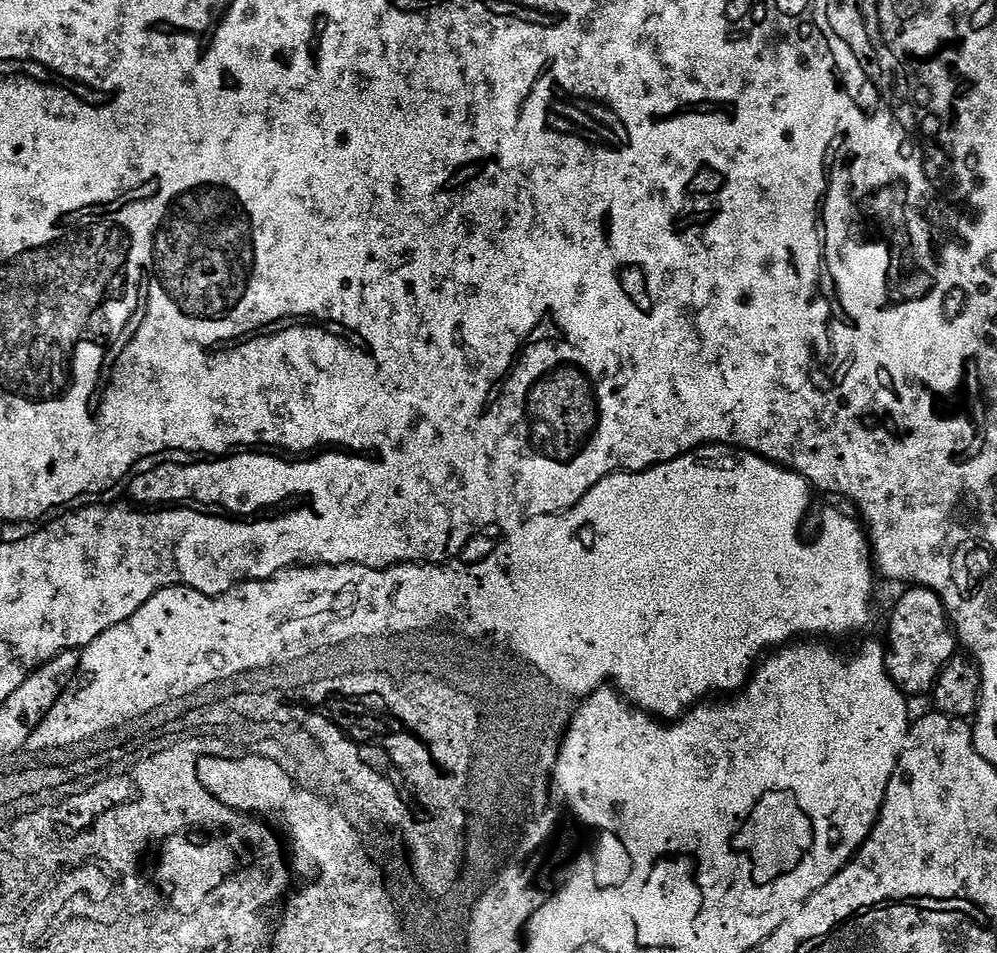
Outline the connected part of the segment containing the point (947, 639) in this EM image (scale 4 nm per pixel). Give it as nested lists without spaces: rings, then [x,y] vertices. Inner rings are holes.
[[[909,587],[900,596],[892,617],[888,620],[888,640],[884,661],[892,680],[909,698],[931,693],[940,671],[957,655],[958,641],[954,625],[940,601],[940,596],[929,588]]]

